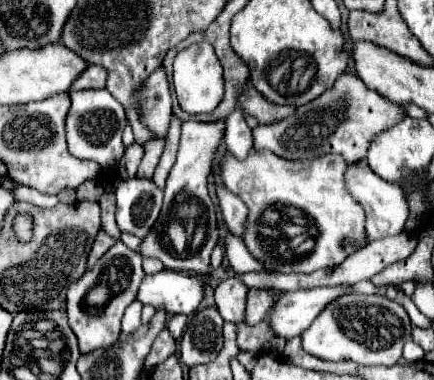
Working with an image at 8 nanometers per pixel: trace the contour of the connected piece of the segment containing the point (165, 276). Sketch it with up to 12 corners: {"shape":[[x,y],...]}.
{"shape":[[163,269],[143,277],[137,299],[167,313],[201,307],[199,275]]}

